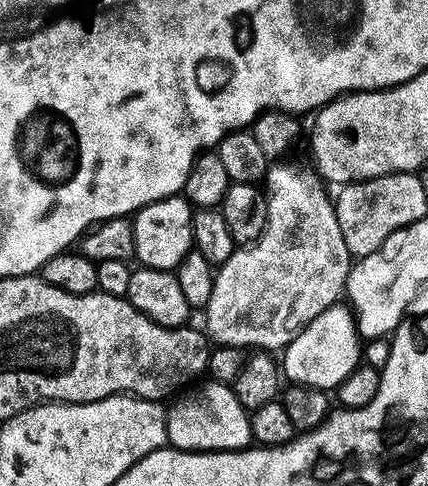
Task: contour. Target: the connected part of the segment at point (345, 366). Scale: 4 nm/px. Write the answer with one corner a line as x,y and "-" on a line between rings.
336,305
325,309
325,313
313,317
302,333
282,352
282,374
295,375
291,377
319,375
320,384
338,385
360,362
359,342
361,339
357,334
355,316
351,314
350,306

